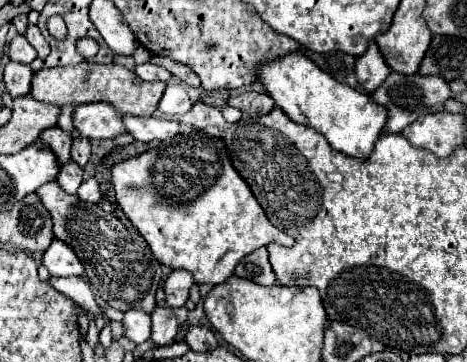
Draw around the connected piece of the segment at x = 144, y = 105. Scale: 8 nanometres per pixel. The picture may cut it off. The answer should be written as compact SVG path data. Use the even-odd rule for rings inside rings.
M81 62L75 66L63 68L41 68L33 74L31 96L39 102L57 104L57 106L81 106L91 102L113 104L121 114L131 116L153 116L157 104L163 96L163 82L143 82L135 72L119 64L89 64Z

